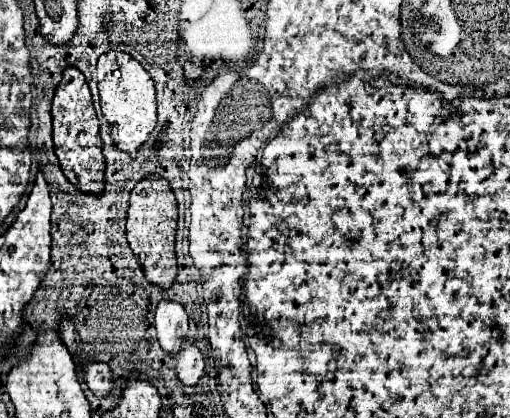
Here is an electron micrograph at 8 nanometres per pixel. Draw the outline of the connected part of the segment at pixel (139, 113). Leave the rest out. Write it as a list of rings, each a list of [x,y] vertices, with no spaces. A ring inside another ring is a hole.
[[[106,51],[98,59],[98,91],[100,91],[100,105],[106,121],[110,123],[110,133],[118,149],[128,151],[134,157],[134,151],[148,139],[150,131],[156,125],[156,101],[154,101],[154,81],[150,79],[148,71],[128,53],[124,51]]]

